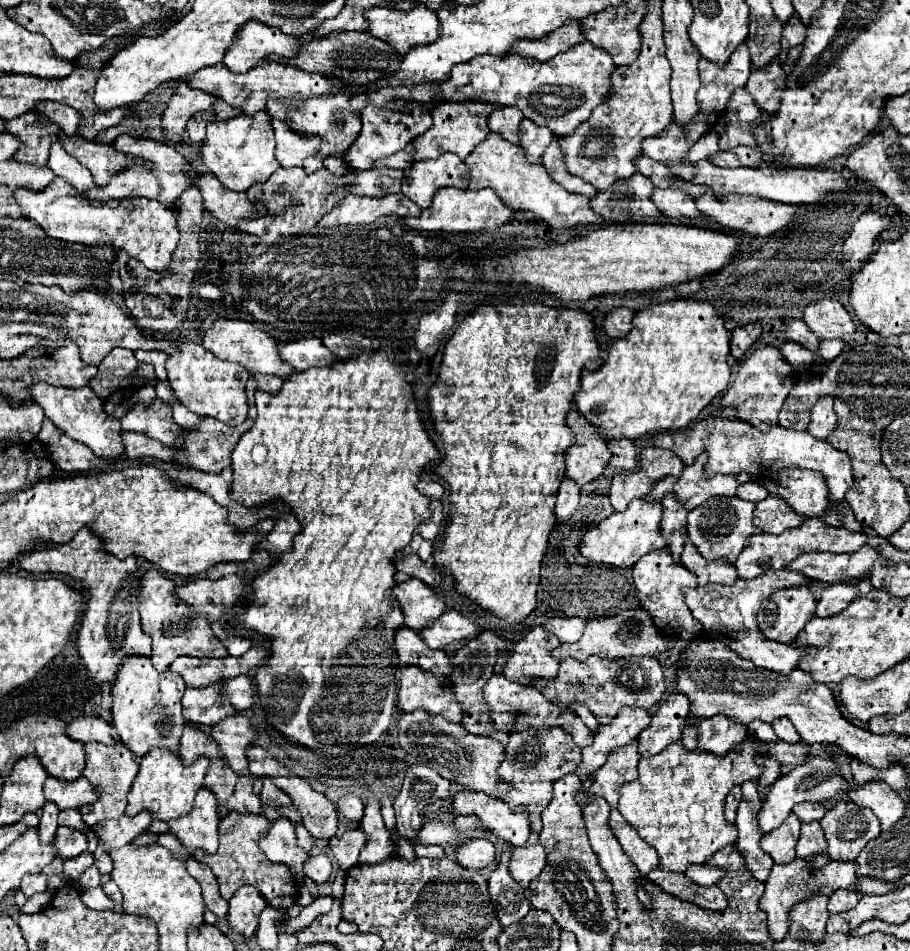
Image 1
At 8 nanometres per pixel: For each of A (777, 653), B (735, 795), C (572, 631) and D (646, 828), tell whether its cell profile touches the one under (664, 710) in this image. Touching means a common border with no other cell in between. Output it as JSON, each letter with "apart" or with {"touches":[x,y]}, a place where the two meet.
{"A":"apart","B":"apart","C":"apart","D":{"touches":[661,750]}}

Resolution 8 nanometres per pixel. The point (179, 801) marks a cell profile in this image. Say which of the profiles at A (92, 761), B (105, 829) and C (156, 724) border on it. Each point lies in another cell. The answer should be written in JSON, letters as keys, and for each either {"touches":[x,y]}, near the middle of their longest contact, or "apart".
{"A":{"touches":[131,785]},"B":{"touches":[140,812]},"C":{"touches":[158,747]}}

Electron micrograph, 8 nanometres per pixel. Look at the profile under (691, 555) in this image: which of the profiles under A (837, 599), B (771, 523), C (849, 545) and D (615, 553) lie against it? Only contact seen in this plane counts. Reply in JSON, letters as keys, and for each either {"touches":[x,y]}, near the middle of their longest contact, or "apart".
{"A":"apart","B":"apart","C":{"touches":[736,570]},"D":"apart"}

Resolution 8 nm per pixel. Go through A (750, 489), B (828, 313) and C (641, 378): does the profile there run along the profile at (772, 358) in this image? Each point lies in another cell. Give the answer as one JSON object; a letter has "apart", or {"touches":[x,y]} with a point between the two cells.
{"A":"apart","B":"apart","C":{"touches":[729,384]}}

